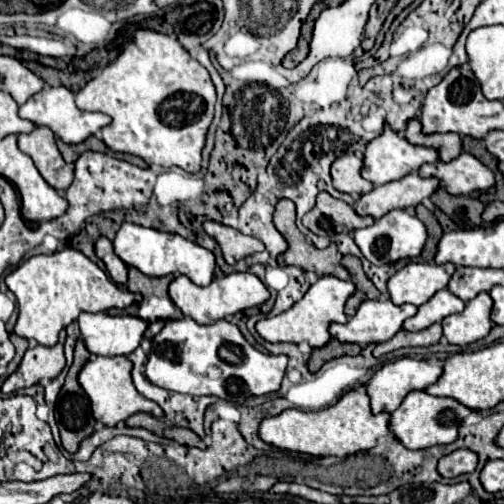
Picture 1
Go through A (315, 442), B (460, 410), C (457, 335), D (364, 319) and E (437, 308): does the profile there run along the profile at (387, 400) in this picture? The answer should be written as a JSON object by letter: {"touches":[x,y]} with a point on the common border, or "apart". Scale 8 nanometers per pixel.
{"A":{"touches":[370,405]},"B":{"touches":[404,398]},"C":"apart","D":"apart","E":"apart"}

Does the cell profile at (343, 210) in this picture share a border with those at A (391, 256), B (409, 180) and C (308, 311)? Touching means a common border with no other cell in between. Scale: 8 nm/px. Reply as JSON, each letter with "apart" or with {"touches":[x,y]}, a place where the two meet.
{"A":{"touches":[363,227]},"B":{"touches":[363,215]},"C":"apart"}

